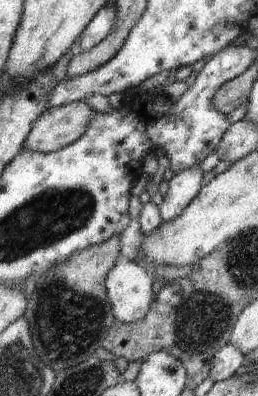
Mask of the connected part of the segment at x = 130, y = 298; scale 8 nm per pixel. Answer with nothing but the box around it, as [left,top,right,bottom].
[104,262,154,325]

